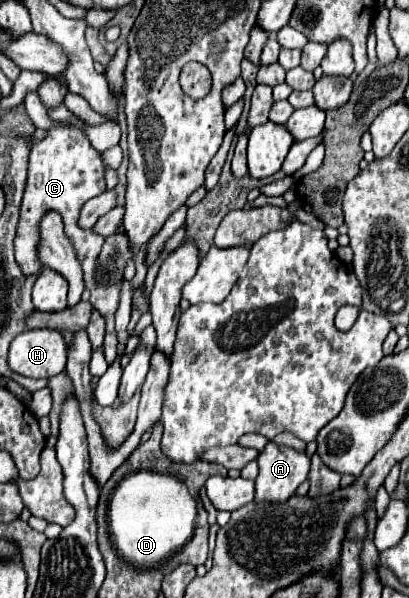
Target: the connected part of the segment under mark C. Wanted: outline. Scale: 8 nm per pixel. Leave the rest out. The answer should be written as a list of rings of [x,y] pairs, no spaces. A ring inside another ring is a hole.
[[[58,124],[54,128],[46,130],[44,140],[34,142],[30,150],[30,164],[28,164],[28,182],[22,198],[20,208],[20,222],[18,222],[18,234],[16,234],[16,262],[24,270],[24,274],[34,274],[42,268],[36,256],[36,244],[38,244],[38,222],[44,216],[46,210],[56,210],[64,218],[66,234],[72,240],[72,246],[76,248],[78,262],[84,268],[84,280],[86,288],[90,290],[90,304],[100,310],[100,314],[106,318],[106,338],[104,338],[104,354],[108,364],[114,362],[116,350],[118,350],[118,338],[114,330],[114,312],[118,308],[118,296],[120,286],[96,286],[94,284],[94,266],[96,256],[100,254],[100,246],[104,242],[102,236],[94,234],[92,230],[82,230],[76,220],[80,214],[80,208],[86,200],[102,194],[106,190],[104,182],[104,162],[100,158],[100,152],[88,142],[88,138],[72,124]]]

